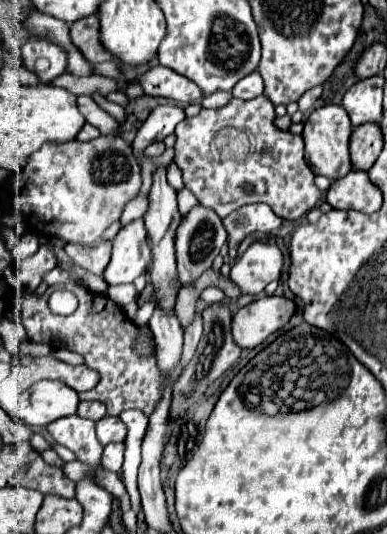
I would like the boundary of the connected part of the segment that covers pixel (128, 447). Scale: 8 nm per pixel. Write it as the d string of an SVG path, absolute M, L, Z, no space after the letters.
M123 411L119 415L119 419L127 425L127 437L125 437L125 463L123 463L123 483L125 489L131 497L131 505L135 509L135 513L139 513L141 507L141 497L139 497L139 489L137 489L137 469L141 463L141 455L139 455L139 447L147 429L147 415L143 415L143 411Z

